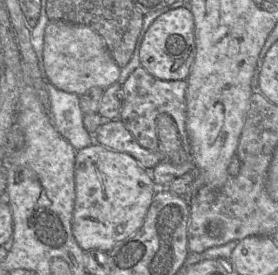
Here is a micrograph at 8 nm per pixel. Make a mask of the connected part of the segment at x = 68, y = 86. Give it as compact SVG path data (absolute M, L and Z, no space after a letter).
M49 20L44 34L44 68L48 80L58 89L78 96L89 89L106 89L118 82L121 68L111 56L103 37L86 25Z

